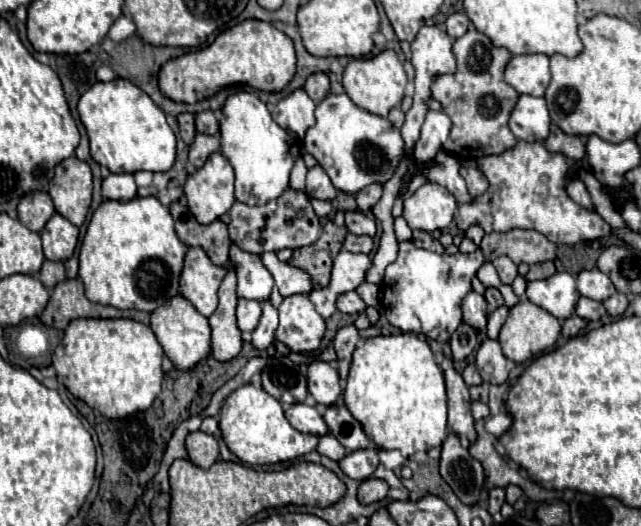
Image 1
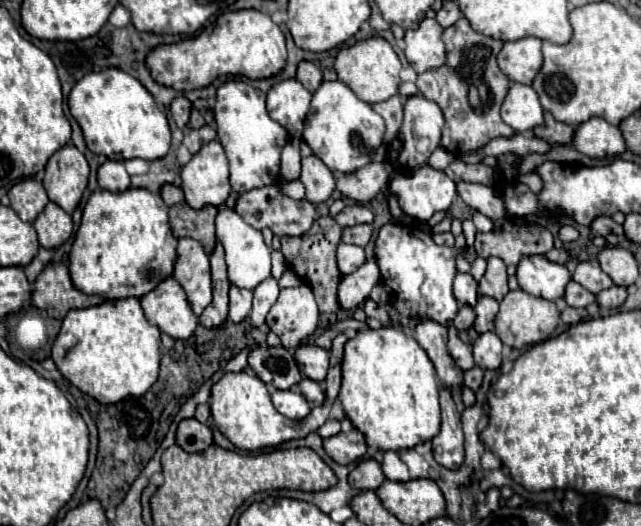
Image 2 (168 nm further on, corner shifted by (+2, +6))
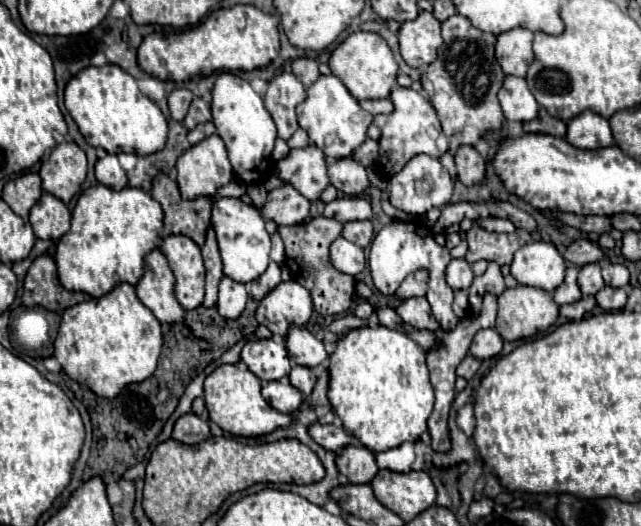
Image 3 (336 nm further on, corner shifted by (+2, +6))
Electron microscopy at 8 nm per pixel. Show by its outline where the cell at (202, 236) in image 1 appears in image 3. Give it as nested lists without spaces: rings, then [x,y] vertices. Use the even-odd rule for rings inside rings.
[[[157,174],[153,180],[151,196],[163,206],[165,220],[161,238],[171,234],[189,236],[197,246],[205,244],[205,232],[211,224],[211,198],[195,198],[193,202],[183,200],[177,182],[167,174]]]

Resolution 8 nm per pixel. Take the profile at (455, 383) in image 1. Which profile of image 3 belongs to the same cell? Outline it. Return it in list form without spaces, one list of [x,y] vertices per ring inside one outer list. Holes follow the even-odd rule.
[[[427,298],[403,300],[401,306],[397,308],[397,314],[403,318],[405,324],[409,324],[417,330],[429,330],[429,332],[439,330],[439,322],[433,318]]]

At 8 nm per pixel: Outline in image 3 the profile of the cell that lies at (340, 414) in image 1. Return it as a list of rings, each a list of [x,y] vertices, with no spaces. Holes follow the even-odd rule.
[[[295,366],[291,370],[291,374],[289,374],[289,380],[305,398],[311,396],[311,392],[313,392],[313,388],[317,384],[315,372],[313,370],[305,370],[305,366]]]

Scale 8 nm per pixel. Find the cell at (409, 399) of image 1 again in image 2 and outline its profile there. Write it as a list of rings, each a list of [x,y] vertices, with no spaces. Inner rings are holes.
[[[393,326],[357,332],[357,336],[347,340],[345,344],[341,372],[343,382],[339,390],[339,402],[351,424],[365,436],[365,442],[371,450],[407,450],[415,448],[421,442],[433,440],[439,434],[439,382],[435,376],[433,362],[413,336],[407,336],[403,330]]]

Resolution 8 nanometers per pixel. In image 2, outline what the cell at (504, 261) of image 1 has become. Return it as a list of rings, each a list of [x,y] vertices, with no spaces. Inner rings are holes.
[[[489,258],[487,260],[487,272],[479,280],[479,294],[491,296],[497,302],[503,300],[503,296],[509,292],[507,286],[507,266],[499,258]]]

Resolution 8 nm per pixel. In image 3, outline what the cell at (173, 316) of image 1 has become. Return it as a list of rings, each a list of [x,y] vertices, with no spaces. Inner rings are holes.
[[[155,250],[145,258],[145,274],[135,286],[139,300],[155,314],[161,324],[175,324],[185,318],[185,310],[175,298],[175,276],[165,256]]]

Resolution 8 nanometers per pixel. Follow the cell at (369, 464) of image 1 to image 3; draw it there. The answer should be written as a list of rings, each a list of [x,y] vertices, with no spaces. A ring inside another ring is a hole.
[[[315,422],[311,428],[309,428],[309,434],[311,438],[323,446],[325,450],[329,452],[339,452],[347,446],[351,446],[355,442],[355,436],[345,432],[343,426],[335,426],[335,424],[327,424],[327,426],[321,426],[319,422]]]

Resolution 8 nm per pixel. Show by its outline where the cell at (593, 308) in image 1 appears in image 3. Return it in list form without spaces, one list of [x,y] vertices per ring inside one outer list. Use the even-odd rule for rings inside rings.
[[[569,266],[567,268],[567,274],[565,274],[565,280],[563,284],[553,292],[553,298],[555,302],[561,306],[561,304],[573,304],[577,300],[583,298],[581,290],[579,290],[579,284],[577,284],[577,268],[575,266]]]

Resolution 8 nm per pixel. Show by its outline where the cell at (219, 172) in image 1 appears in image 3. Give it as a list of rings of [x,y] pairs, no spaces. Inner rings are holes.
[[[211,134],[205,138],[205,142],[199,142],[197,146],[191,146],[183,156],[177,160],[177,184],[181,190],[181,196],[185,200],[195,200],[199,196],[209,196],[213,198],[215,192],[229,184],[233,180],[233,168],[227,158],[227,150],[223,140],[217,134]]]

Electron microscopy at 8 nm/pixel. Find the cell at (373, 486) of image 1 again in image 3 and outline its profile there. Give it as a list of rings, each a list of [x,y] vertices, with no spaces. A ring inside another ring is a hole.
[[[365,446],[343,448],[337,456],[337,466],[341,476],[347,478],[351,484],[371,484],[379,472],[375,454]]]

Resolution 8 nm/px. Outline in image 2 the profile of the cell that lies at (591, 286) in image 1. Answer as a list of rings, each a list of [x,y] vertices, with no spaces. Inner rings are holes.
[[[589,260],[589,262],[579,262],[573,276],[575,282],[579,282],[585,290],[589,290],[591,294],[599,294],[605,288],[613,286],[613,280],[601,270],[597,260]]]

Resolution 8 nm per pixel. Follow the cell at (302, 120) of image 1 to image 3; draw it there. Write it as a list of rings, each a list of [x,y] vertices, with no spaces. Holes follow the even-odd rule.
[[[283,72],[269,82],[267,92],[265,92],[265,108],[269,110],[277,126],[279,138],[289,140],[299,128],[295,108],[305,98],[307,98],[305,86],[289,72]]]

